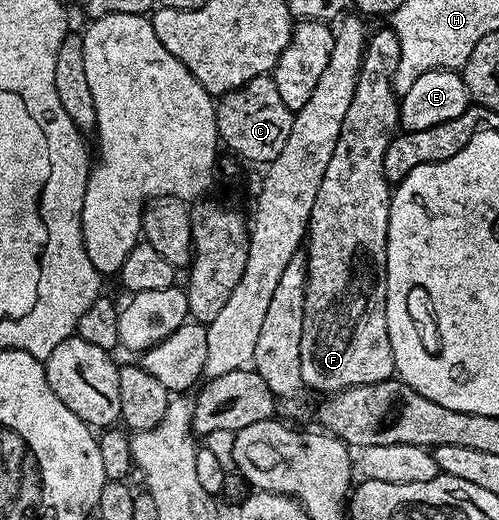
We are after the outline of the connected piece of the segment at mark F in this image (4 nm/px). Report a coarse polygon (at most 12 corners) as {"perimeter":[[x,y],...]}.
{"perimeter":[[367,39],[310,210],[304,388],[393,379],[400,43]]}

